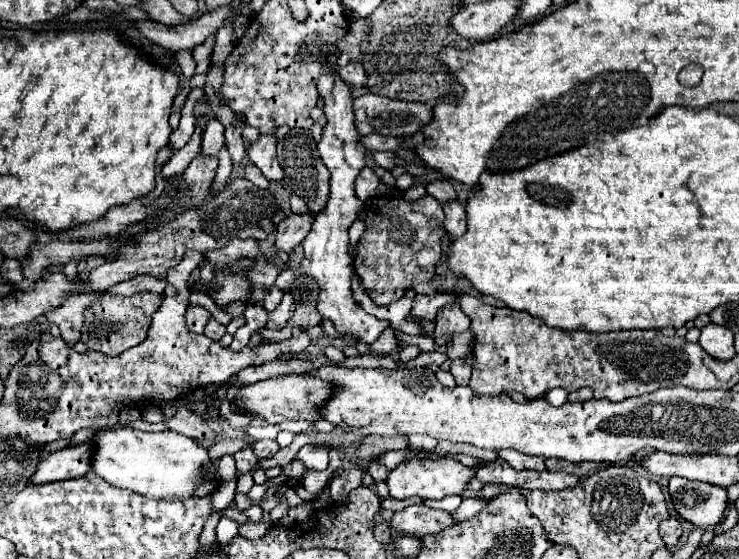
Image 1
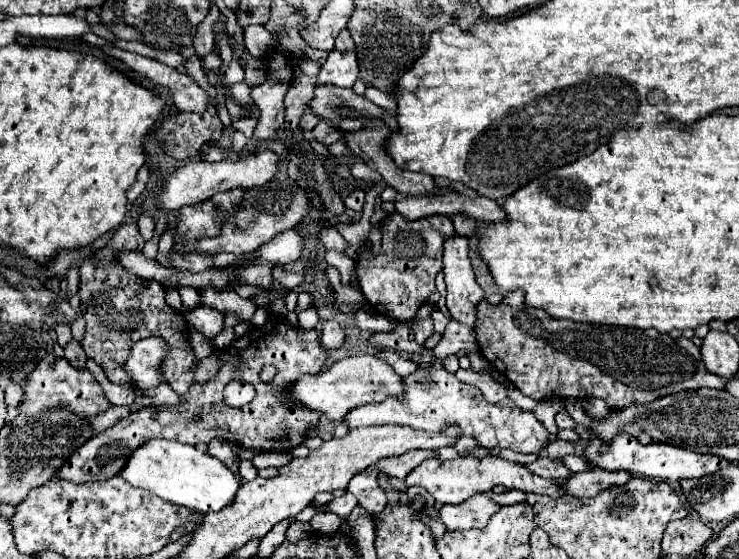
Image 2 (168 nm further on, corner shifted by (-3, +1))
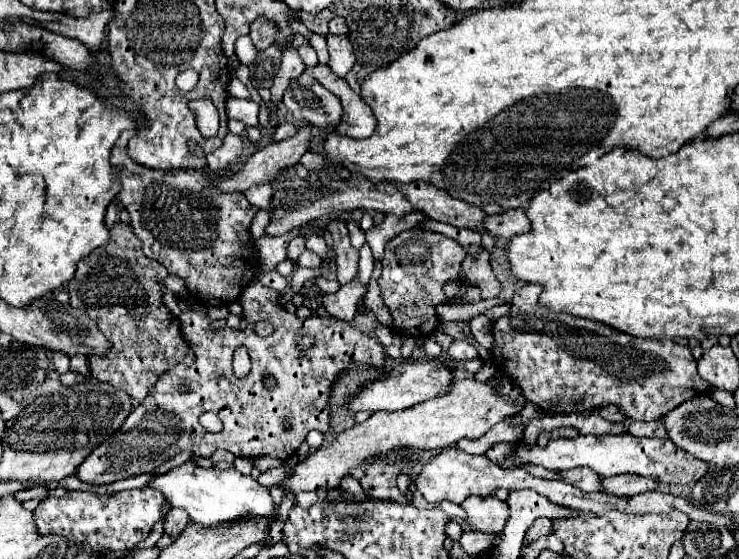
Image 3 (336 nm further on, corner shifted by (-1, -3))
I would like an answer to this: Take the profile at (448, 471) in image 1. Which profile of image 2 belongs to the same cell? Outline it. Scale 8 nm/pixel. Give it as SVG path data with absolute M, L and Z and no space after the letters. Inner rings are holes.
M461 455L451 461L441 461L441 459L425 459L419 467L415 467L407 477L405 477L407 487L419 485L423 487L437 503L463 503L475 493L487 493L495 485L503 485L507 489L519 489L525 493L541 493L549 495L553 499L565 497L567 493L555 479L543 479L535 473L531 473L525 465L505 461L497 455L487 455L487 457L473 457L473 455Z

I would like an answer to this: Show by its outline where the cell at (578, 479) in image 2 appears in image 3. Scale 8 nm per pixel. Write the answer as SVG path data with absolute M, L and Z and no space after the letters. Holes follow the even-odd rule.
M615 475L601 479L601 491L609 491L609 495L637 495L657 487L655 479L641 475Z

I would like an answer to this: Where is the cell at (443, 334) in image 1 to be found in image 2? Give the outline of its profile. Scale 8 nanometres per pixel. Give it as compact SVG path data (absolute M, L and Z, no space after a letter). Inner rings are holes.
M451 237L445 245L445 283L447 283L447 309L453 321L473 327L477 317L477 305L483 301L485 293L477 285L471 259L469 259L469 239Z

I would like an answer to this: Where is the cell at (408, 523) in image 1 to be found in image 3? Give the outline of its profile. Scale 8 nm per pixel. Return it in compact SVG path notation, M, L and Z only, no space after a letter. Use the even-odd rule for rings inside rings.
M495 495L469 497L461 503L461 509L465 511L465 521L469 523L471 531L481 533L501 533L509 517L507 503L501 503Z

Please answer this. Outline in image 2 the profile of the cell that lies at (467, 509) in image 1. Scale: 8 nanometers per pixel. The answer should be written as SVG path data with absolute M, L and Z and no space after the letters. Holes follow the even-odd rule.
M511 489L511 491L507 491L507 493L501 493L501 495L491 493L491 497L493 497L499 505L515 505L515 503L525 503L525 501L527 501L527 493L515 491L515 489Z

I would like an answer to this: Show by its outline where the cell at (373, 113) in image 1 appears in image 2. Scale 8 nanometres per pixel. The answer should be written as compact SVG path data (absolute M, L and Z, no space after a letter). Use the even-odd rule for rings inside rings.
M315 85L315 97L311 99L309 109L319 119L331 123L331 127L343 131L359 131L363 119L371 119L371 115L383 117L383 111L363 95L333 85Z

